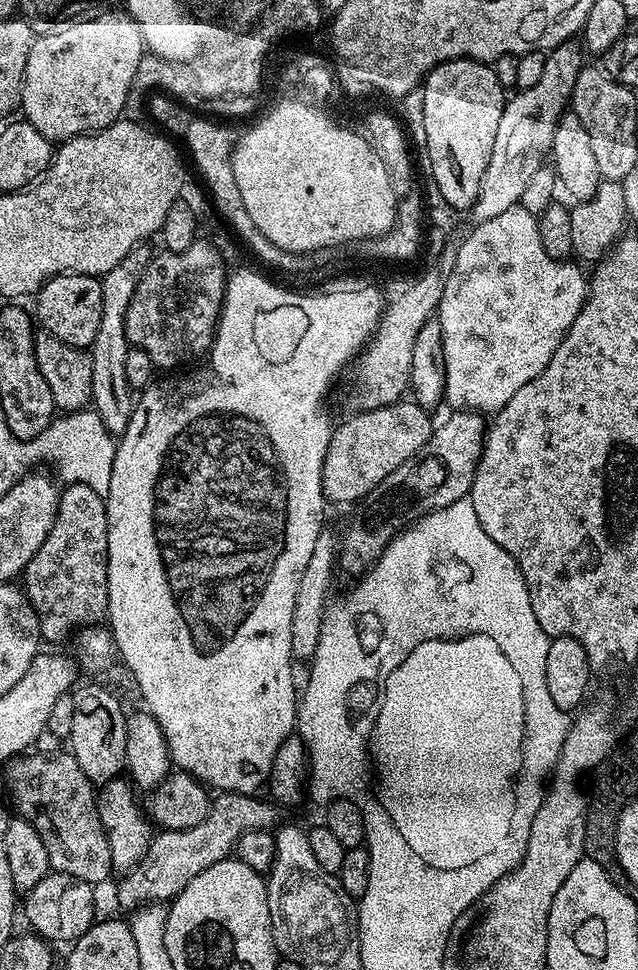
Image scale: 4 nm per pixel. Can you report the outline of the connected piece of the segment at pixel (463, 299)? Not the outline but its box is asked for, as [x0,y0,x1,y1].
[438,206,589,414]

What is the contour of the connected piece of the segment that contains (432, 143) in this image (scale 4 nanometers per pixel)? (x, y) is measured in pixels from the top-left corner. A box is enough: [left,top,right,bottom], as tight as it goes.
[422,60,506,210]

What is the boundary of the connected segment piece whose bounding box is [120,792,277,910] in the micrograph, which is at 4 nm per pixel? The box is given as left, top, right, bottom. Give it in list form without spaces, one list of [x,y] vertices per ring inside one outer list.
[[[220,792],[219,795],[209,803],[208,813],[202,822],[189,828],[169,828],[160,830],[153,835],[152,845],[146,850],[146,854],[141,858],[139,864],[131,869],[123,877],[120,884],[120,904],[127,910],[135,909],[137,906],[147,905],[149,902],[171,902],[176,899],[176,895],[186,887],[202,870],[214,866],[214,862],[222,862],[233,855],[238,838],[250,830],[258,830],[265,826],[272,826],[277,823],[277,805],[272,802],[263,804],[259,800],[259,795],[246,792]]]

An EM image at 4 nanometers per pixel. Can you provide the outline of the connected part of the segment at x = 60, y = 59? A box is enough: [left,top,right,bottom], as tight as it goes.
[20,12,146,142]

